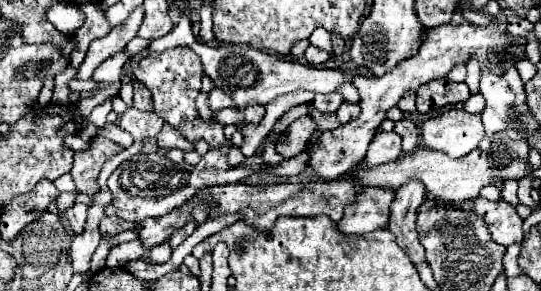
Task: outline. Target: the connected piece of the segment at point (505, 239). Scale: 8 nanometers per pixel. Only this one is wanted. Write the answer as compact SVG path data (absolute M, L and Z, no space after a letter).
M475 198L471 202L463 204L451 204L453 208L465 208L465 210L477 210L485 218L491 230L491 238L503 246L519 244L523 240L523 220L515 212L515 206L507 204L505 200L489 202L485 198Z

